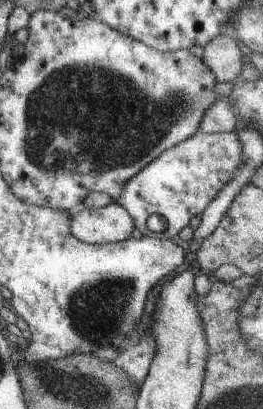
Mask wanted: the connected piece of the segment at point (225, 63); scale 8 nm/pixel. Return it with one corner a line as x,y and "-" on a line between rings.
225,34
211,38
203,46
202,61
216,81
229,82
239,75
246,55
242,45
231,35

